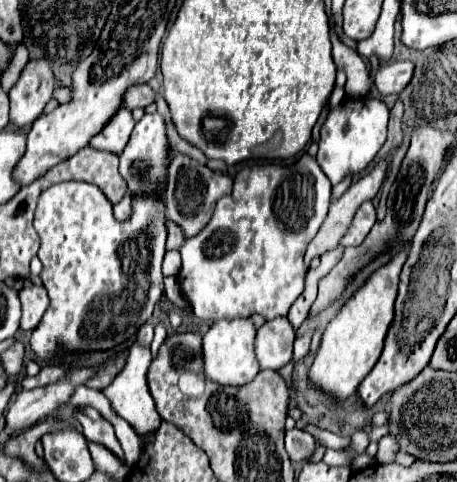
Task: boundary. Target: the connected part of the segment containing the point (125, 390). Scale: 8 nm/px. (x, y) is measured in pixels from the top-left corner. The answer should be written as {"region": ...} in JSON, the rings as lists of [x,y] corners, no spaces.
{"region":[[[134,342],[132,348],[134,350],[130,350],[130,354],[128,354],[126,366],[118,372],[118,376],[102,392],[110,400],[114,412],[118,416],[122,416],[136,430],[136,434],[142,436],[150,430],[156,430],[160,426],[162,418],[160,418],[160,414],[156,414],[156,404],[154,404],[154,398],[148,388],[148,368],[150,368],[150,360],[152,360],[150,348],[144,348],[138,342]]]}

